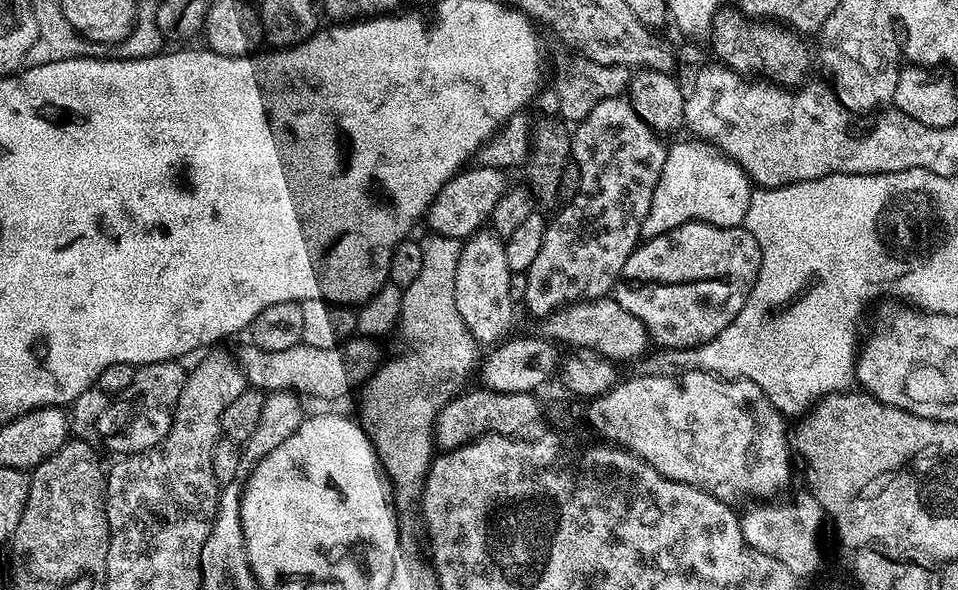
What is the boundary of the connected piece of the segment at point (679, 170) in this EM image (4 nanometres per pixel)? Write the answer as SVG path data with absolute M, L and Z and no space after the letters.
M691 138L666 151L666 162L658 186L642 221L645 237L663 236L684 224L699 222L719 228L743 225L754 191L744 170L716 151L709 143Z

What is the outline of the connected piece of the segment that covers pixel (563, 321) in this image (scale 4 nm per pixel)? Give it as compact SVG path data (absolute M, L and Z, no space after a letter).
M614 298L572 302L543 317L543 335L557 345L570 344L573 349L588 348L609 362L632 360L644 352L646 329L644 323L630 314Z

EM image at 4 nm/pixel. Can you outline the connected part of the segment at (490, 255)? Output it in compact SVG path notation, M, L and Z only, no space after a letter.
M484 236L477 240L465 239L456 271L456 309L480 346L492 346L503 341L512 328L512 300L508 295L512 292L514 274L508 269L501 241L493 239L487 240Z

